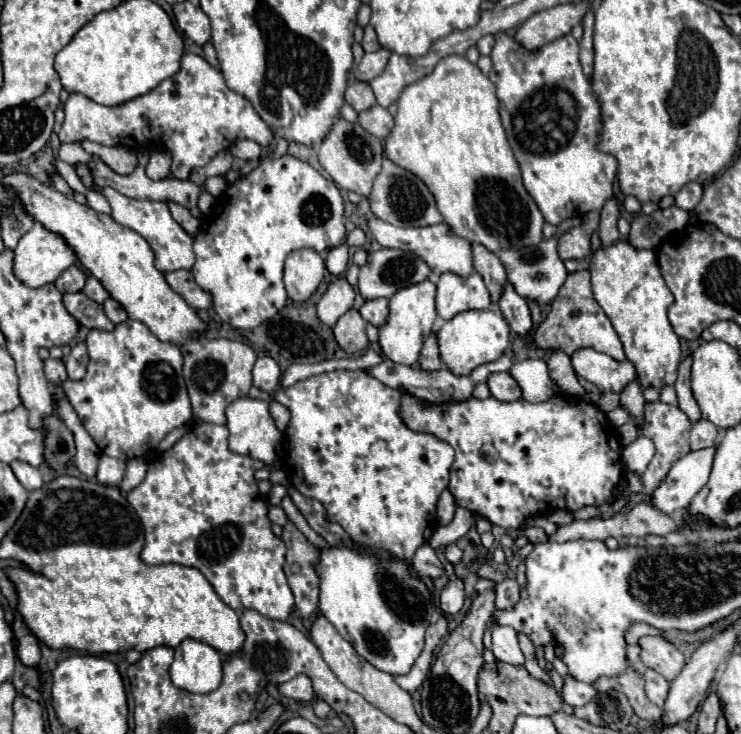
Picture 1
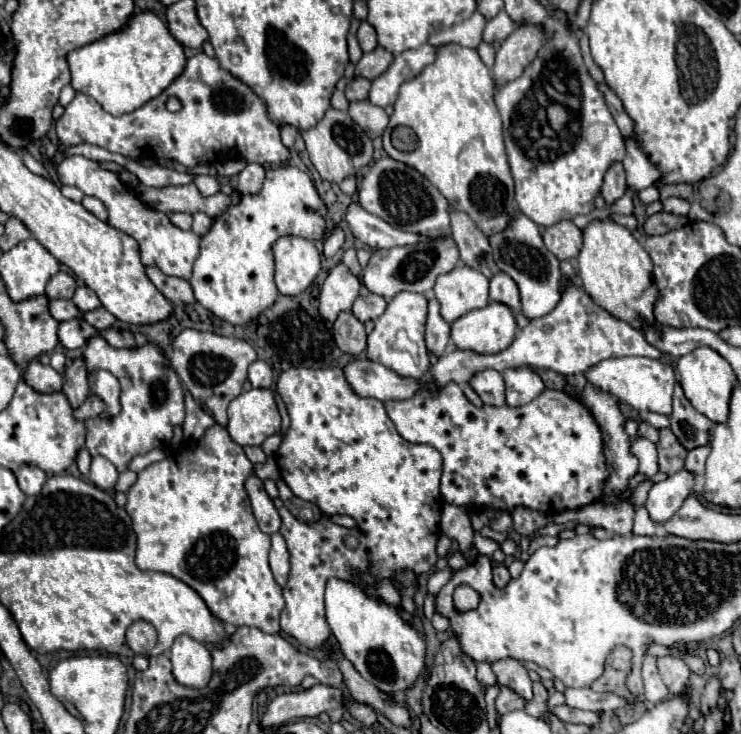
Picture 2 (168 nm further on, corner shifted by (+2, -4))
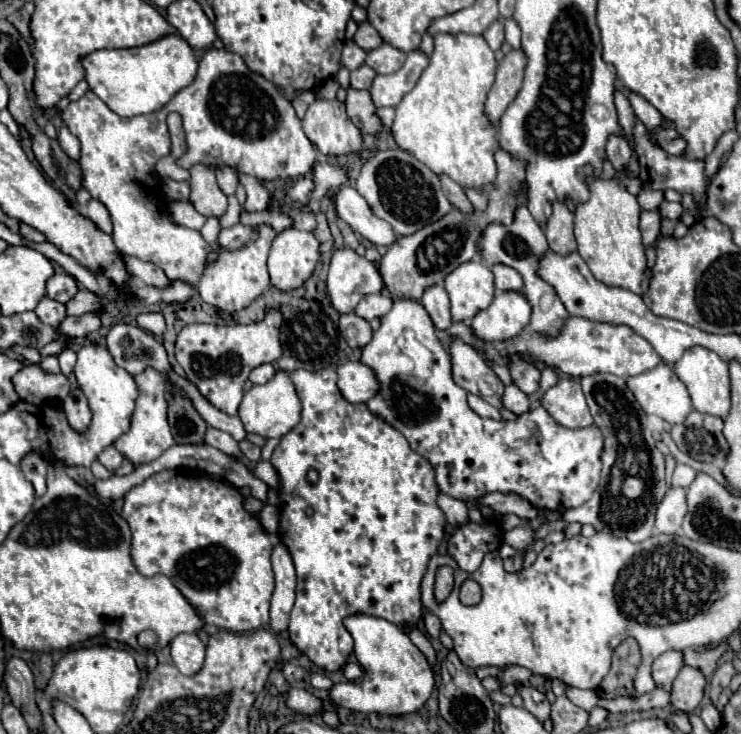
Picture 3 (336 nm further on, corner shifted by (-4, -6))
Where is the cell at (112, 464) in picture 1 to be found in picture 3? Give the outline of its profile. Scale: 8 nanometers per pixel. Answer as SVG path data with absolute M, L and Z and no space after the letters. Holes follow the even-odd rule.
M108 446L108 448L100 454L100 458L98 458L98 462L100 462L102 466L106 466L110 472L118 470L120 464L122 464L122 460L124 460L124 456L122 456L114 446Z

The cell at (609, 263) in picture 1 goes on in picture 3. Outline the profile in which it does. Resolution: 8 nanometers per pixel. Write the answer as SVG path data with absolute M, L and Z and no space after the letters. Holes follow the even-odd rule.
M582 166L578 174L590 190L590 198L574 208L574 236L578 242L578 254L584 258L596 280L608 286L620 286L636 294L644 294L648 290L652 272L646 266L638 230L640 206L636 196L632 196L616 178L604 180L602 176L596 176L592 166Z

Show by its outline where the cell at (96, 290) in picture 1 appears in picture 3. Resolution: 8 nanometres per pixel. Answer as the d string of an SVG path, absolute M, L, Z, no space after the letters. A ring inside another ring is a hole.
M80 290L74 298L70 298L66 302L66 314L80 316L80 314L86 314L86 312L92 312L92 292Z

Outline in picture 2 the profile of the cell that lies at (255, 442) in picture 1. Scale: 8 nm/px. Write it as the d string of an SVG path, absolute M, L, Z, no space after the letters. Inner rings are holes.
M252 388L248 392L242 392L236 396L230 406L228 406L228 434L238 446L262 446L262 442L280 432L280 414L278 406L274 402L274 392L272 390L262 390L262 388Z

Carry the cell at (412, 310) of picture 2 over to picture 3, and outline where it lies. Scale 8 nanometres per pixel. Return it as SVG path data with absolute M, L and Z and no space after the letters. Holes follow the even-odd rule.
M396 300L392 310L382 318L382 326L374 332L372 340L362 348L362 364L372 368L376 380L380 382L380 390L376 396L368 400L368 410L396 428L410 444L410 448L426 458L434 468L438 488L458 500L476 500L488 492L516 492L528 502L532 502L538 510L568 510L582 506L596 490L600 482L600 452L602 452L602 434L596 426L584 430L568 430L552 420L552 416L542 408L534 408L516 422L496 422L492 418L480 418L476 412L470 410L466 404L466 390L460 388L452 380L450 356L442 348L440 340L436 338L436 328L424 310L424 306L416 300ZM412 328L416 340L422 342L432 352L432 366L430 376L420 378L414 374L414 360L406 356L396 340L398 334Z

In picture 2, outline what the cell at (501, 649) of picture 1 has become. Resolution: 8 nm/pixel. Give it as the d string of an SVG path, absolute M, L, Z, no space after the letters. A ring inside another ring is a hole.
M502 658L492 662L492 670L498 678L498 684L514 688L514 692L524 696L526 700L532 698L532 680L522 662L518 662L516 658Z

